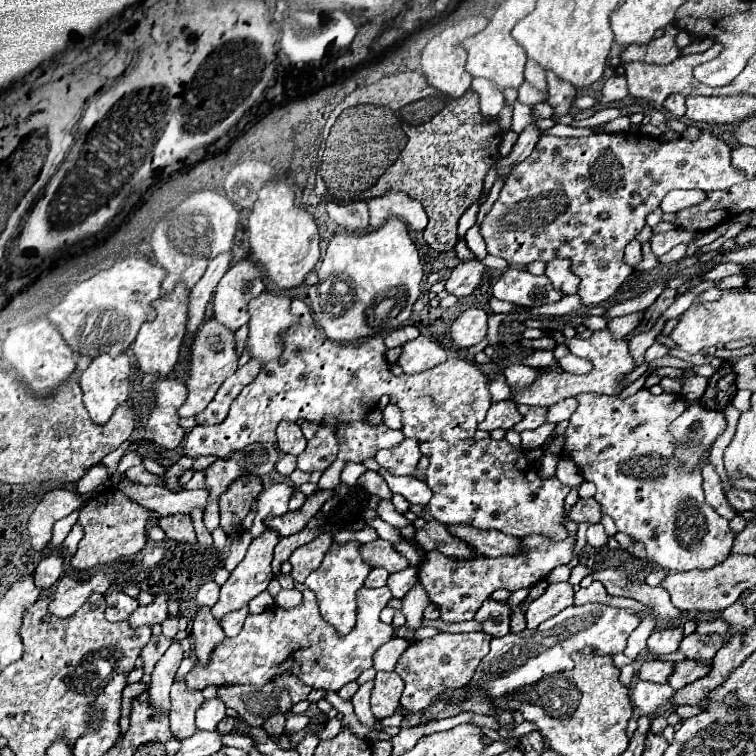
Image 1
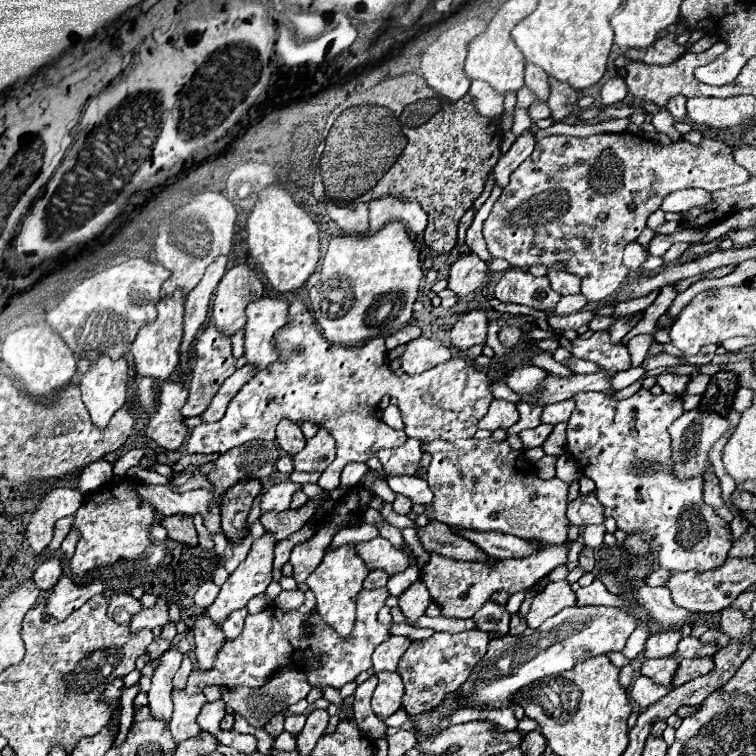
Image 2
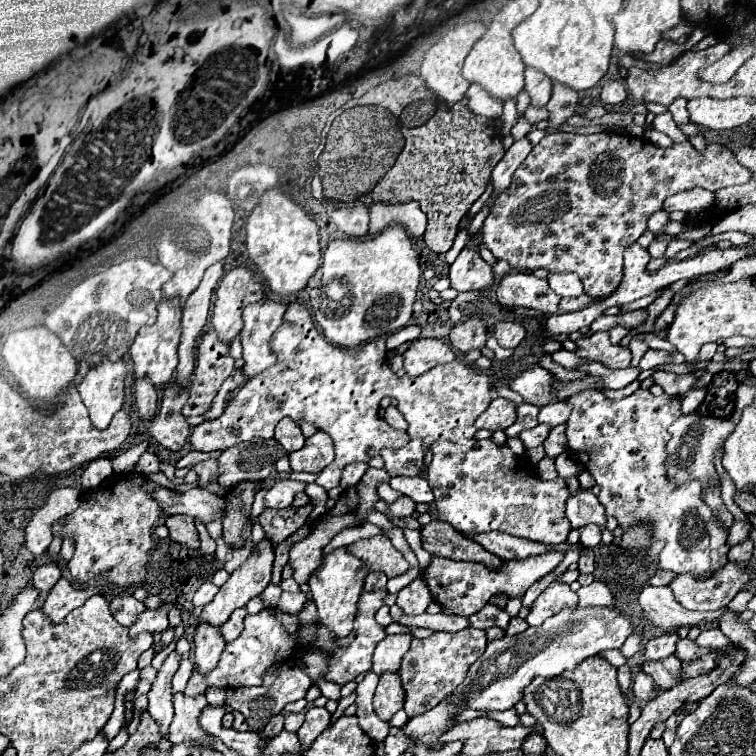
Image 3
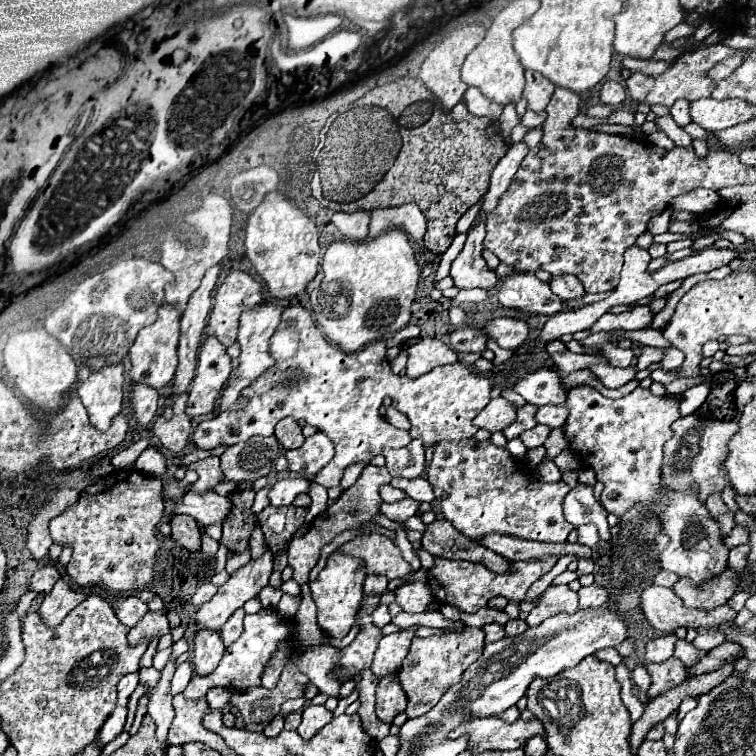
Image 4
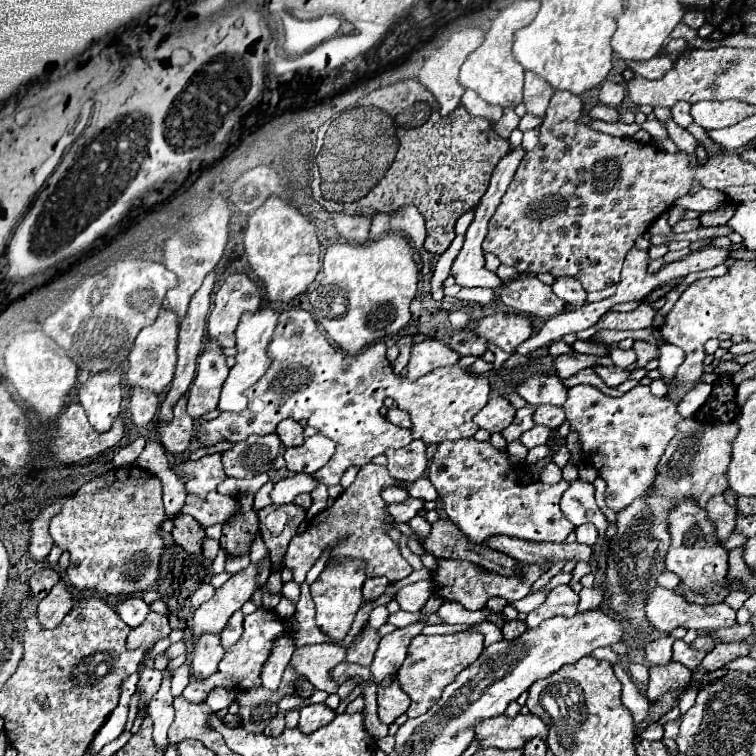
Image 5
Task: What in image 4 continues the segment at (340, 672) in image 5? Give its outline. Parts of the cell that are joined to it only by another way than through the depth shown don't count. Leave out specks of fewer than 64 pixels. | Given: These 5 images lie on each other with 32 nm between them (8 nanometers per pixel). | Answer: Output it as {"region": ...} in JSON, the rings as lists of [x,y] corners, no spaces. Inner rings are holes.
{"region":[[[364,670],[364,672],[360,672],[360,676],[364,678],[364,694],[358,697],[358,700],[361,702],[361,707],[357,713],[360,716],[364,730],[366,730],[374,740],[382,740],[382,738],[389,735],[390,724],[378,720],[376,710],[374,710],[374,702],[376,702],[374,690],[376,690],[378,680],[376,680],[376,676],[372,674],[372,670]]]}

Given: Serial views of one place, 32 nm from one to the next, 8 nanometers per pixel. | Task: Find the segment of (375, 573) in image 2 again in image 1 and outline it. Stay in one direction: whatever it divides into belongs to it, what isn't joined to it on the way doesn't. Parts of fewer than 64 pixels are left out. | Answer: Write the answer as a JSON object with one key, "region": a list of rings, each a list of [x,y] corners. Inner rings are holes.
{"region":[[[376,568],[368,574],[364,586],[366,588],[380,588],[380,586],[386,586],[386,580],[388,580],[388,572],[384,568]]]}

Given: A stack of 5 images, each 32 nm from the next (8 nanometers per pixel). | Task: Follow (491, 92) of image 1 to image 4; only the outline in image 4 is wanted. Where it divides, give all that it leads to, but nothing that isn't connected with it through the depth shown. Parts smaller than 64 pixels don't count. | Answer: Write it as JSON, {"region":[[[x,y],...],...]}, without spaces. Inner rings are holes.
{"region":[[[468,88],[466,94],[464,94],[464,104],[468,108],[470,114],[476,114],[476,116],[486,116],[492,121],[498,120],[500,114],[502,114],[502,106],[500,104],[494,104],[490,100],[486,100],[480,90],[476,88]]]}

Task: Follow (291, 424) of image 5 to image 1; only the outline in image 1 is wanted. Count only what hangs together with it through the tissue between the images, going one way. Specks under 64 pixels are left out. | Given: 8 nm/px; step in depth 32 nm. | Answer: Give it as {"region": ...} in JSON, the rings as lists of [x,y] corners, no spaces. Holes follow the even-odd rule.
{"region":[[[288,420],[280,422],[278,424],[278,430],[276,430],[276,436],[278,436],[276,446],[282,452],[286,452],[286,454],[298,456],[306,448],[306,438],[304,438],[300,426],[294,424],[294,422],[288,422]]]}

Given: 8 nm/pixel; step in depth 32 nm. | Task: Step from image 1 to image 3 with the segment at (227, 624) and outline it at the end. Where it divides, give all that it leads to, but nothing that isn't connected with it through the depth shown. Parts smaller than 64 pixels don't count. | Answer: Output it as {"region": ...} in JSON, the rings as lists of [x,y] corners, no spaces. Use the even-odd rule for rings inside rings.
{"region":[[[240,608],[240,610],[234,610],[234,612],[232,612],[232,616],[228,618],[228,622],[224,622],[224,624],[222,624],[220,632],[222,632],[222,636],[224,636],[226,644],[230,644],[232,640],[236,640],[236,638],[240,636],[240,632],[242,632],[242,622],[244,622],[244,616],[246,616],[246,610],[244,610],[244,608]]]}

